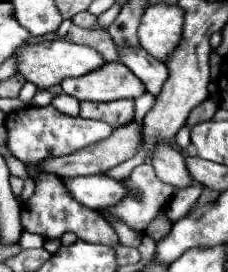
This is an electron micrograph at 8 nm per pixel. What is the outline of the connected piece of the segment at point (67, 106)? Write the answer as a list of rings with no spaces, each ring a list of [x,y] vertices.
[[[60,94],[60,96],[56,96],[52,104],[54,104],[56,108],[60,108],[60,112],[70,114],[70,116],[78,116],[78,112],[80,112],[80,106],[78,106],[80,102],[78,102],[76,98],[68,96],[68,94]]]

